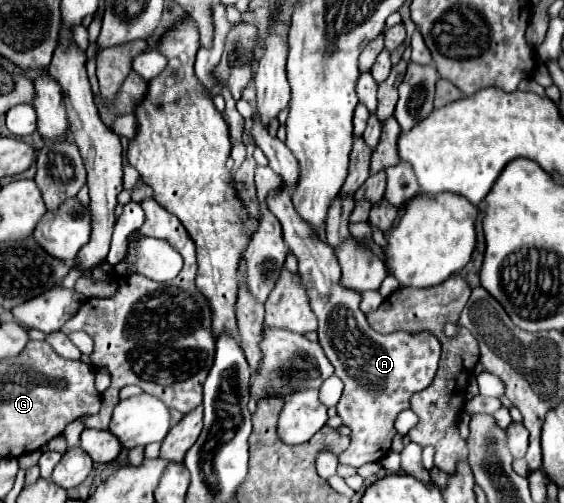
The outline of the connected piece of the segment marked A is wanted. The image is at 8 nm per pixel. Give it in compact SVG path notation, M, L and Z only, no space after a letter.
M277 191L267 197L271 213L281 221L282 235L289 249L298 260L298 272L307 287L311 299L311 309L319 319L319 345L323 347L327 359L335 367L335 375L345 383L343 395L337 403L337 415L343 425L351 429L351 443L339 455L339 463L361 467L369 461L381 461L395 437L395 419L403 409L409 409L409 399L413 393L423 391L435 377L439 363L439 339L431 333L407 333L397 331L391 335L375 333L365 313L359 309L361 295L357 291L347 291L339 283L341 267L333 255L333 249L311 235L311 227L299 219L289 191Z

